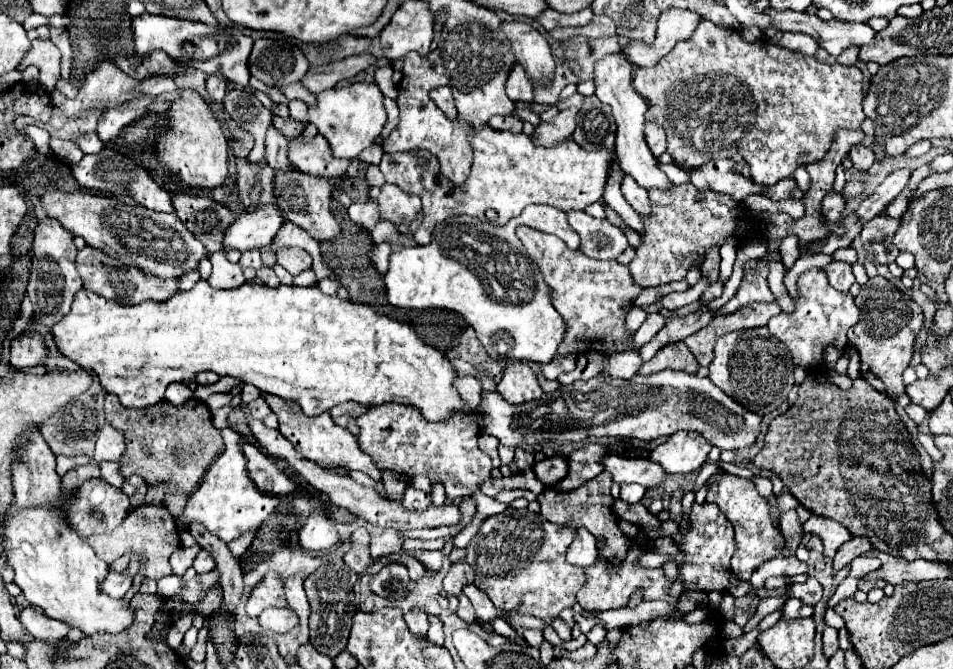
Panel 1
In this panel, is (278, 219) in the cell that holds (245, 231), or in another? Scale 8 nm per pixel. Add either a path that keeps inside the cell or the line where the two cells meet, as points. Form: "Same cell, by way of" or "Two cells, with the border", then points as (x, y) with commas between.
Same cell, by way of (261, 221)

